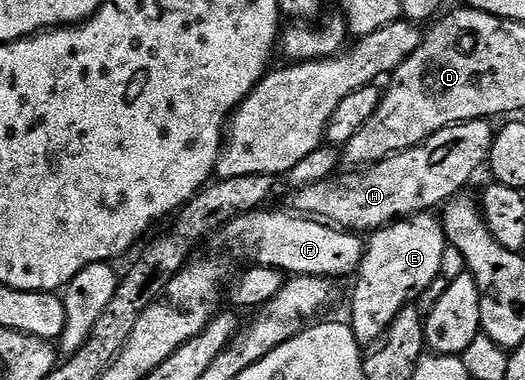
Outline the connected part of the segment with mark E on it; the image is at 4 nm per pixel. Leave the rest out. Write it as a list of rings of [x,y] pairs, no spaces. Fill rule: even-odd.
[[[435,214],[409,216],[402,220],[396,220],[393,224],[386,224],[385,227],[380,228],[377,232],[370,233],[369,239],[366,241],[363,250],[363,257],[359,263],[359,271],[353,280],[353,283],[355,283],[355,289],[351,292],[351,317],[349,317],[349,323],[353,330],[353,338],[357,338],[357,342],[360,346],[378,345],[379,341],[383,339],[384,334],[387,333],[389,326],[393,322],[393,318],[397,318],[397,314],[401,314],[403,308],[408,307],[408,305],[414,302],[415,299],[423,293],[425,286],[429,286],[429,282],[440,279],[439,271],[441,270],[441,254],[445,254],[447,247],[449,247],[447,243],[447,235],[443,233],[443,225],[440,217]]]

